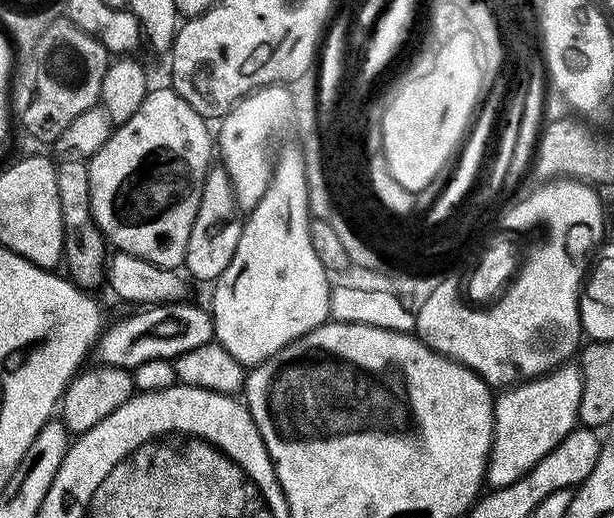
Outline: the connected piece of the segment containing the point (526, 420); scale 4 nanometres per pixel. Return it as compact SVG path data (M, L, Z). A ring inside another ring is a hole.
M564 364L555 370L548 371L540 378L524 380L502 391L503 395L495 398L495 427L493 428L493 444L491 455L487 457L488 487L500 490L513 480L521 480L529 468L537 464L571 430L576 429L579 422L579 405L581 404L581 388L583 377L575 364Z

